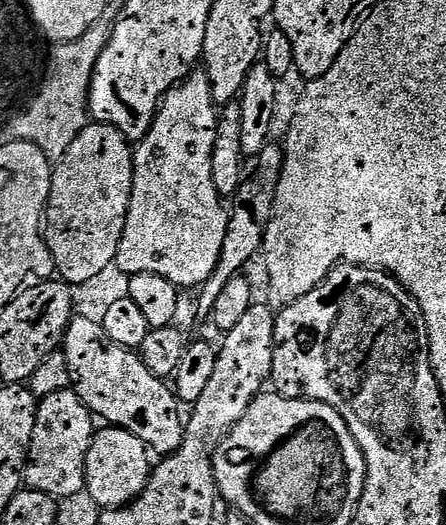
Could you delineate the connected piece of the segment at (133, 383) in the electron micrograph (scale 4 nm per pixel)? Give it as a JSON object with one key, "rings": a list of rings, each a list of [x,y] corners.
{"rings":[[[73,316],[72,320],[68,322],[68,327],[64,332],[64,340],[62,342],[62,353],[64,349],[64,359],[66,363],[64,363],[64,369],[69,379],[71,388],[74,393],[79,395],[79,398],[82,399],[83,403],[89,410],[91,410],[93,416],[97,418],[102,417],[107,424],[110,424],[113,428],[120,428],[124,430],[130,431],[131,434],[134,434],[136,438],[138,438],[143,444],[153,450],[155,453],[158,452],[159,456],[165,457],[171,453],[176,453],[177,450],[181,447],[181,444],[184,439],[184,428],[185,422],[184,417],[180,415],[180,402],[177,400],[175,392],[172,387],[163,379],[152,373],[148,367],[146,367],[143,360],[141,360],[139,354],[135,350],[122,348],[120,345],[114,343],[105,333],[105,329],[103,324],[96,324],[88,319],[84,319],[79,316]]]}

